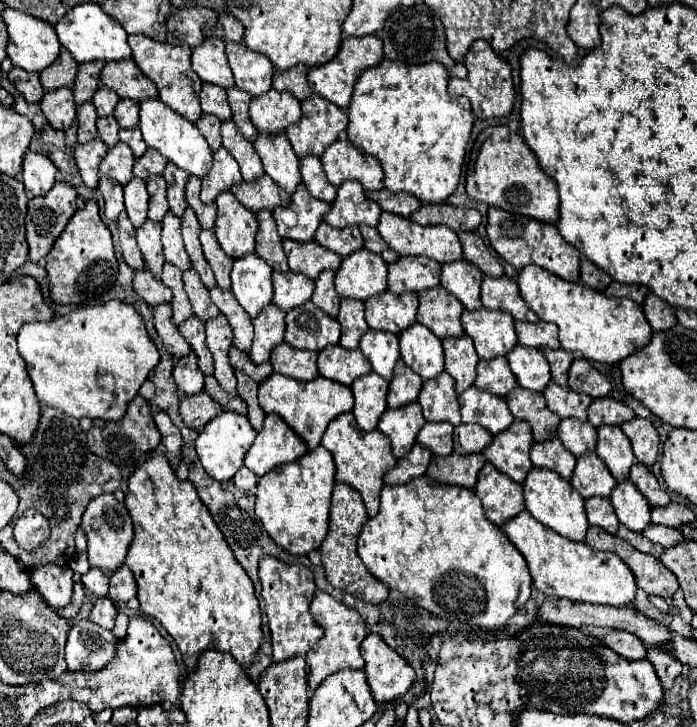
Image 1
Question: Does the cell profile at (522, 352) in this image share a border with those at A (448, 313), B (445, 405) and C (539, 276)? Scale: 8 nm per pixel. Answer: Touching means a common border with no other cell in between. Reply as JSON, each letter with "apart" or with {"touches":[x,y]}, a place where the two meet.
{"A":"apart","B":"apart","C":"apart"}

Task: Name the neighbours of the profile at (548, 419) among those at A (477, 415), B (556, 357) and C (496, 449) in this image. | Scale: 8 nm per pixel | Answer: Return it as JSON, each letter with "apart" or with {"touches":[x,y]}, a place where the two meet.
{"A":{"touches":[508,407]},"B":"apart","C":{"touches":[529,425]}}

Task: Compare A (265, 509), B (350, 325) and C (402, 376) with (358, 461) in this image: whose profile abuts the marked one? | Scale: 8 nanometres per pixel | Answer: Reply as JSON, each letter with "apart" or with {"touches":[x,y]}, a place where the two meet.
{"A":{"touches":[333,460]},"B":"apart","C":"apart"}

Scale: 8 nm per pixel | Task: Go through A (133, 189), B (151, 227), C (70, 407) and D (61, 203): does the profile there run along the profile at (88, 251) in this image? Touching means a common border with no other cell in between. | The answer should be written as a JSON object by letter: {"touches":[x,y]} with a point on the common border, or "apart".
{"A":"apart","B":"apart","C":{"touches":[84,303]},"D":{"touches":[59,235]}}

